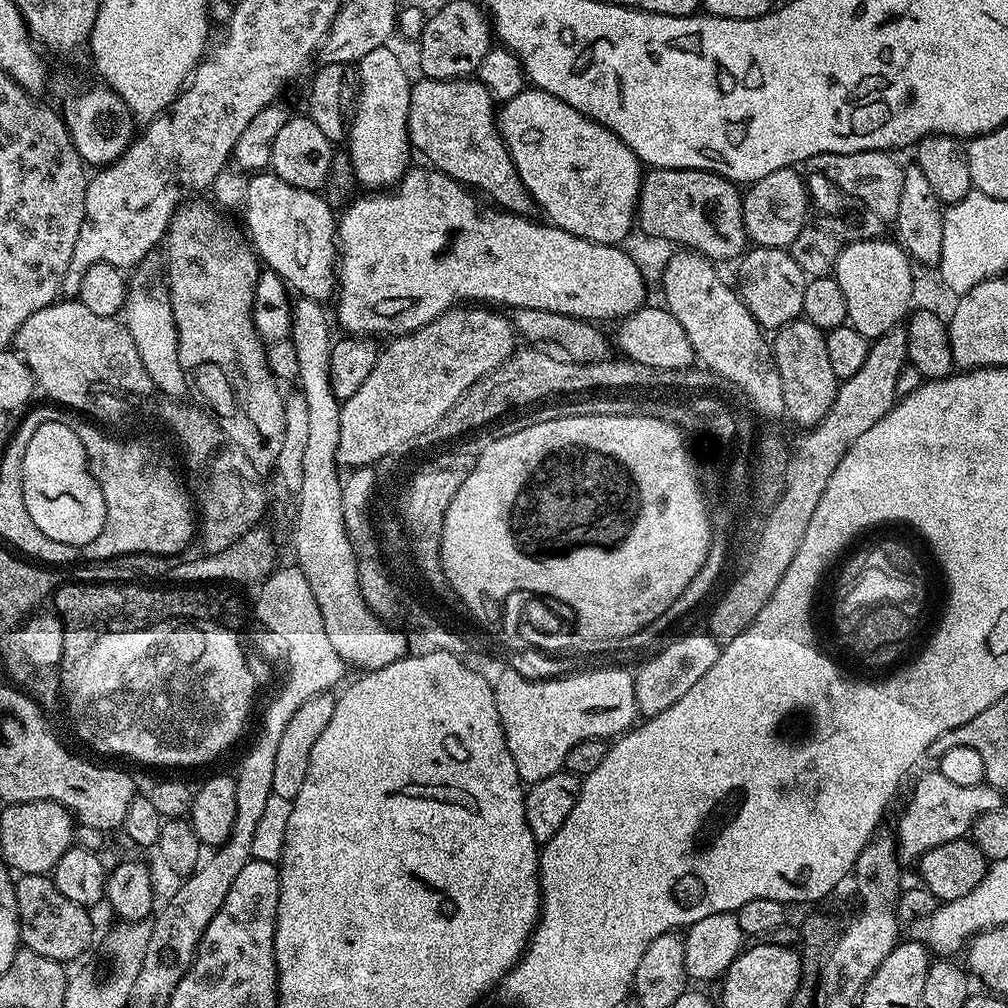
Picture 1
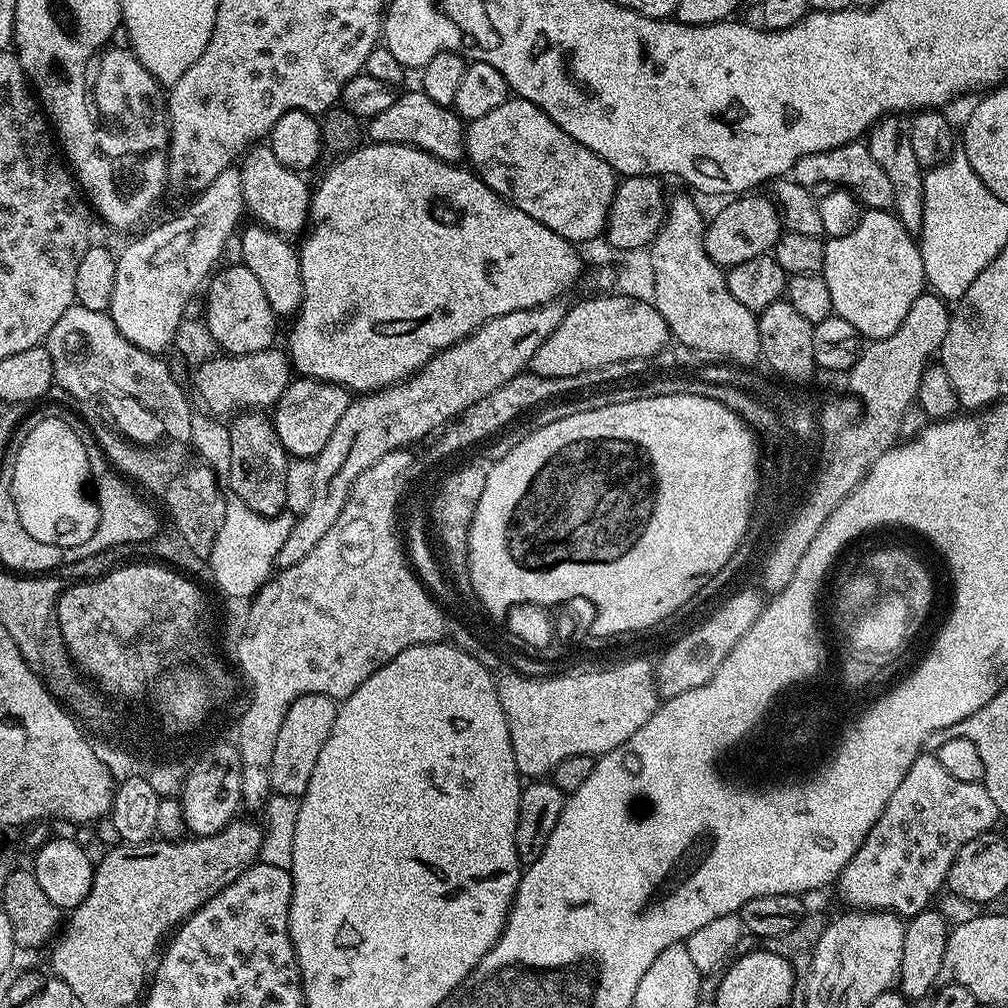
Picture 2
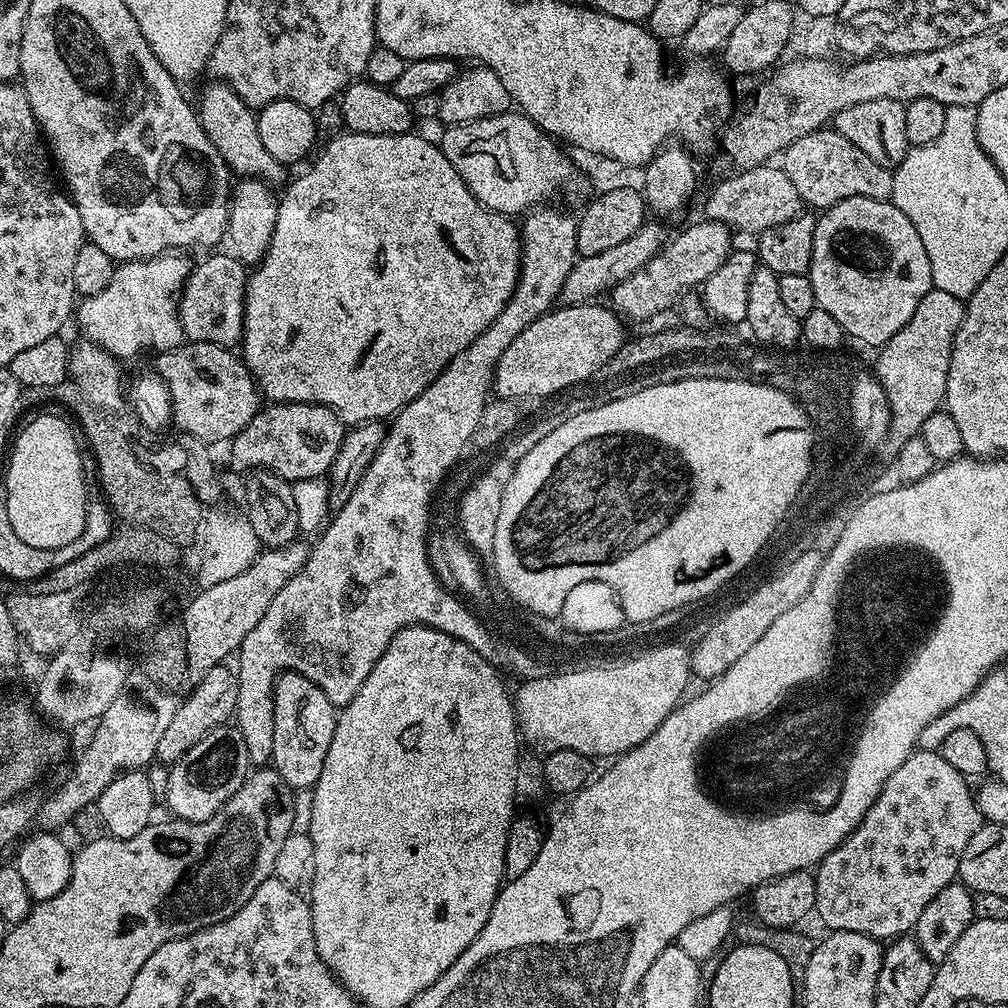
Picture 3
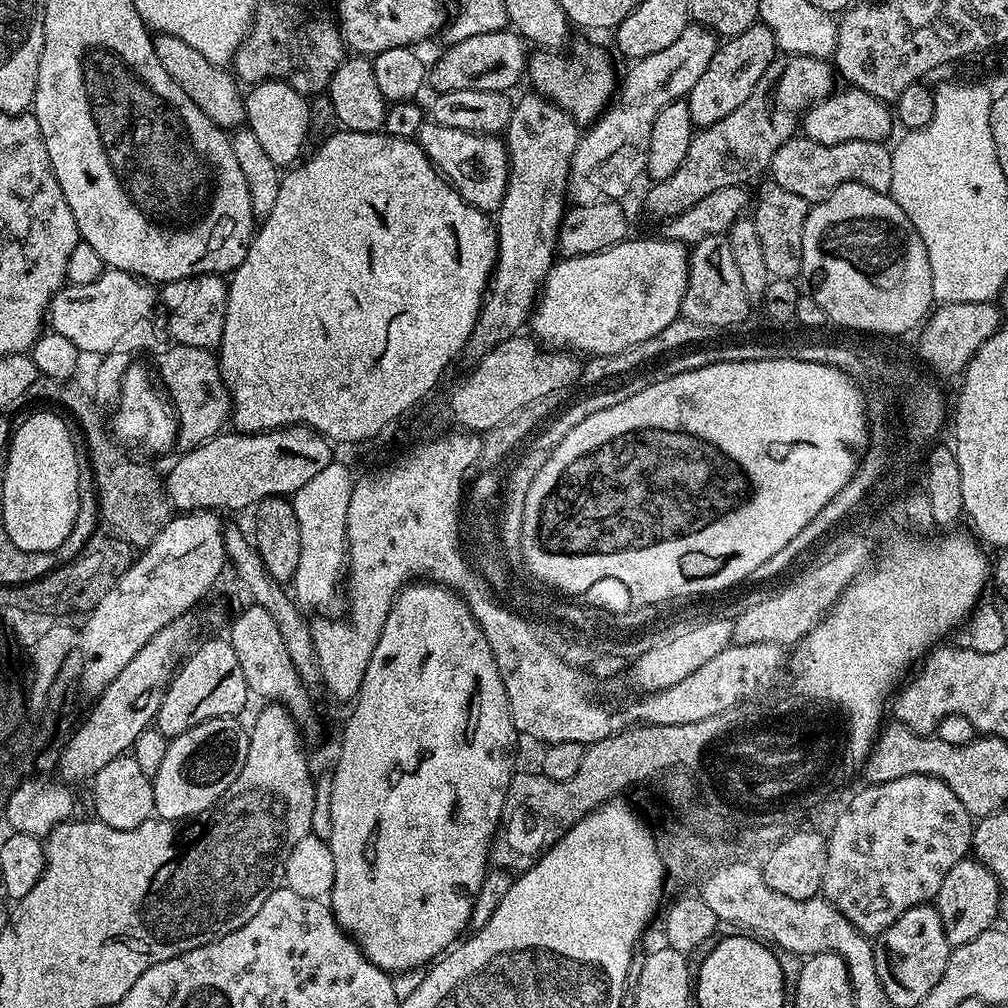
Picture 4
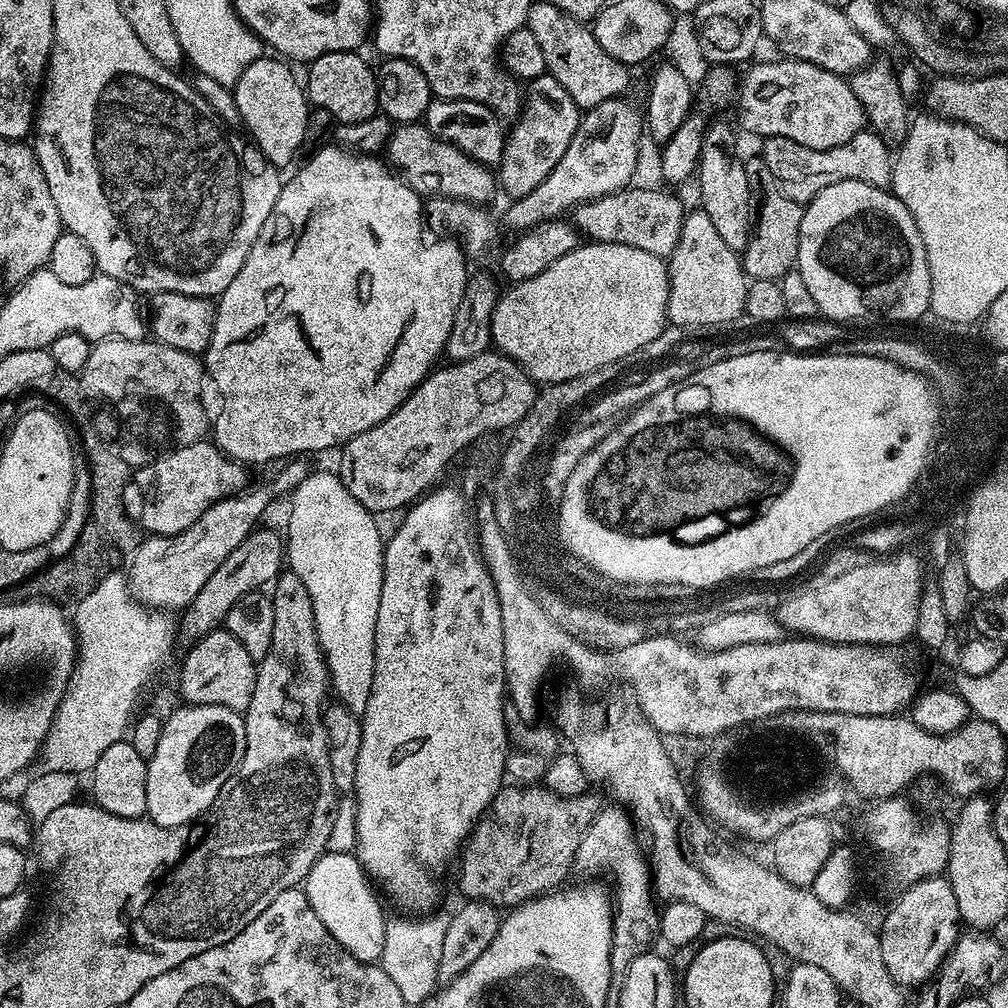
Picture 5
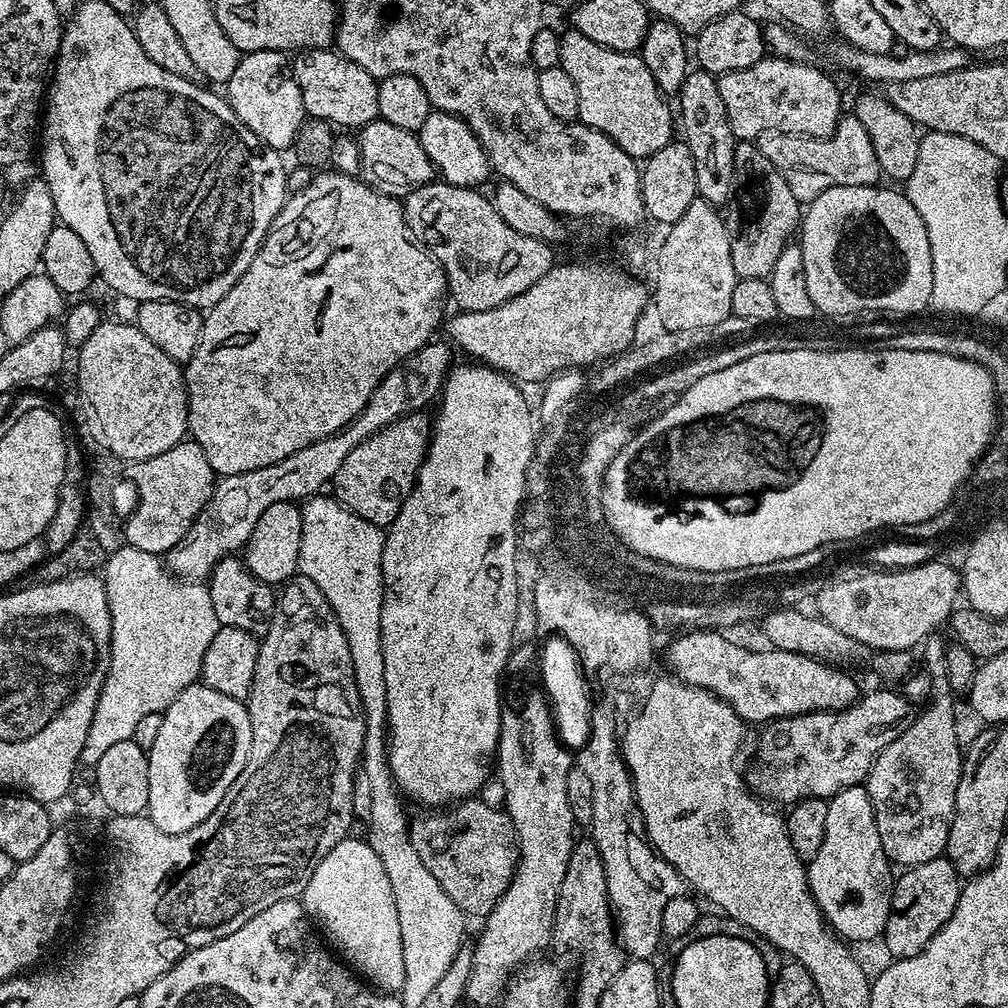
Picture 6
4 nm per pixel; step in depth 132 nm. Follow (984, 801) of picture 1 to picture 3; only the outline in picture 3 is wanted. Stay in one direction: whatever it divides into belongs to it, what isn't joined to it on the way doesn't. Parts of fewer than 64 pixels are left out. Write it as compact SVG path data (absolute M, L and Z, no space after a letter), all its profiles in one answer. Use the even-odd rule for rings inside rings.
M913 750L908 755L906 762L902 762L902 766L898 766L898 770L894 770L894 774L890 774L890 778L882 786L882 790L878 794L874 806L870 806L870 810L862 818L860 825L833 852L826 854L826 858L821 860L815 869L815 915L817 917L820 916L821 922L826 926L825 929L833 932L866 934L881 942L888 942L893 938L903 937L915 929L918 918L922 918L922 910L932 901L934 894L938 894L938 890L942 890L947 884L953 883L957 879L960 871L962 850L966 850L966 842L970 842L970 838L974 838L974 834L980 829L982 817L976 805L976 797L973 789L968 789L968 784L969 781L962 774L958 774L958 770L954 770L954 766L950 766L950 762L946 762L946 758L942 758L940 751L921 752Z

